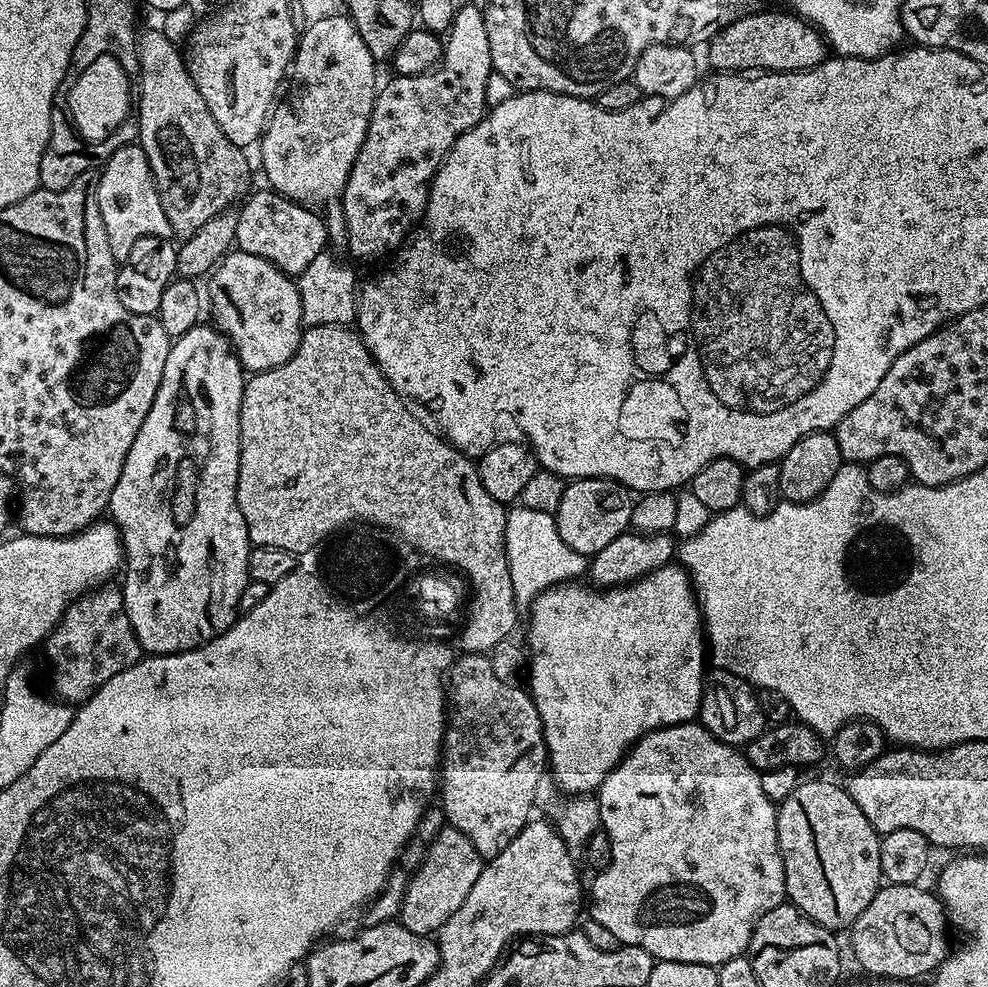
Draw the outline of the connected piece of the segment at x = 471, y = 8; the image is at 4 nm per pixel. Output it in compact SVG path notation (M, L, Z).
M461 3L443 41L440 63L431 72L413 76L393 75L392 81L377 91L365 141L349 172L342 197L348 235L347 255L352 255L356 260L383 261L407 240L409 232L420 223L420 217L424 215L432 179L436 177L442 161L447 158L448 151L459 136L466 134L466 130L473 128L483 118L489 103L488 79L493 79L493 76L484 9L479 3Z

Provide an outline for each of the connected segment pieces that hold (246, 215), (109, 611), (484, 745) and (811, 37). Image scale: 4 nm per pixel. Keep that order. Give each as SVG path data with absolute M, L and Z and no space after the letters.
M275 190L267 191L253 191L243 201L244 209L241 207L238 212L235 247L246 254L266 258L266 262L296 278L325 251L329 243L327 227L311 207L289 200Z
M101 586L85 592L64 611L64 617L48 636L48 664L52 667L52 688L61 701L83 702L114 674L122 674L142 659L142 649L126 618L124 593L119 587Z
M469 652L459 657L453 664L450 673L450 707L446 712L444 747L439 766L439 771L442 773L442 796L444 792L444 801L442 801L444 819L451 827L456 828L462 834L466 834L466 838L470 838L470 842L474 842L474 850L478 850L478 854L482 858L491 858L502 850L506 850L506 846L510 846L510 842L514 842L516 835L524 829L524 825L528 823L534 812L533 804L538 780L546 774L544 731L540 725L540 715L536 710L536 703L523 687L520 687L521 689L516 687L520 686L513 686L509 681L498 678L498 674L494 674L491 659L478 652Z
M754 10L746 18L719 29L711 37L708 60L716 72L743 73L745 70L795 72L818 66L829 59L830 49L818 29L791 11L760 12Z

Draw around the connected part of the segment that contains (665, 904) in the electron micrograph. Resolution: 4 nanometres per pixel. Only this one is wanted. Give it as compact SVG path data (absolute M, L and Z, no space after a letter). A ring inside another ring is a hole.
M700 722L675 724L648 732L628 749L623 760L600 783L598 789L602 831L610 838L612 861L606 870L595 873L592 880L591 919L597 920L610 934L614 934L617 945L633 944L652 955L652 959L670 962L698 962L719 966L730 958L743 956L752 942L752 932L770 910L785 903L784 859L780 853L778 830L776 829L777 805L762 790L760 773L743 751L722 742L712 734L711 727L703 728Z

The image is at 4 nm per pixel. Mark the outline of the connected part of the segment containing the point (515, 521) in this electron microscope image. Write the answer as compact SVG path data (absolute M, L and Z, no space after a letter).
M523 506L509 507L504 517L504 545L517 605L531 605L546 589L575 581L583 572L585 575L586 558L562 542L562 534L558 534L556 518L551 512Z

